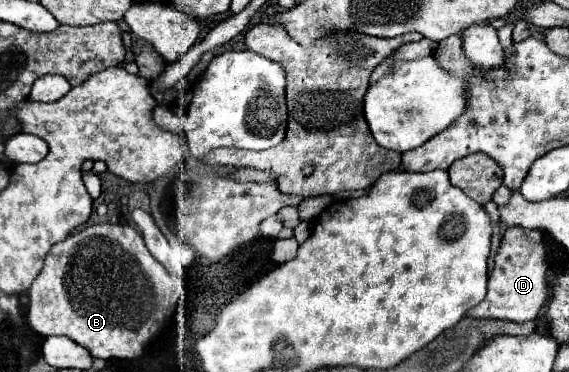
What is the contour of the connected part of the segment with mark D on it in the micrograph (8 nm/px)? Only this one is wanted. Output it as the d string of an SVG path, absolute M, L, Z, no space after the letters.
M540 230L530 232L504 232L496 266L488 280L486 298L468 310L470 318L500 318L510 322L530 322L538 316L540 308L548 298L546 290L546 250Z

